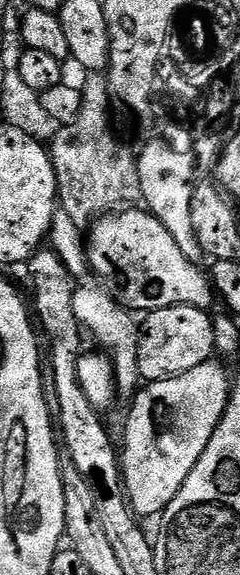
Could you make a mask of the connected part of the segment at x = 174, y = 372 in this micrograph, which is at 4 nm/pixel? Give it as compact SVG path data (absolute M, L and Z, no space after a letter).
M173 306L149 311L143 318L138 331L138 372L143 383L168 380L192 372L192 368L200 368L200 364L215 357L214 319L207 311L195 306Z

